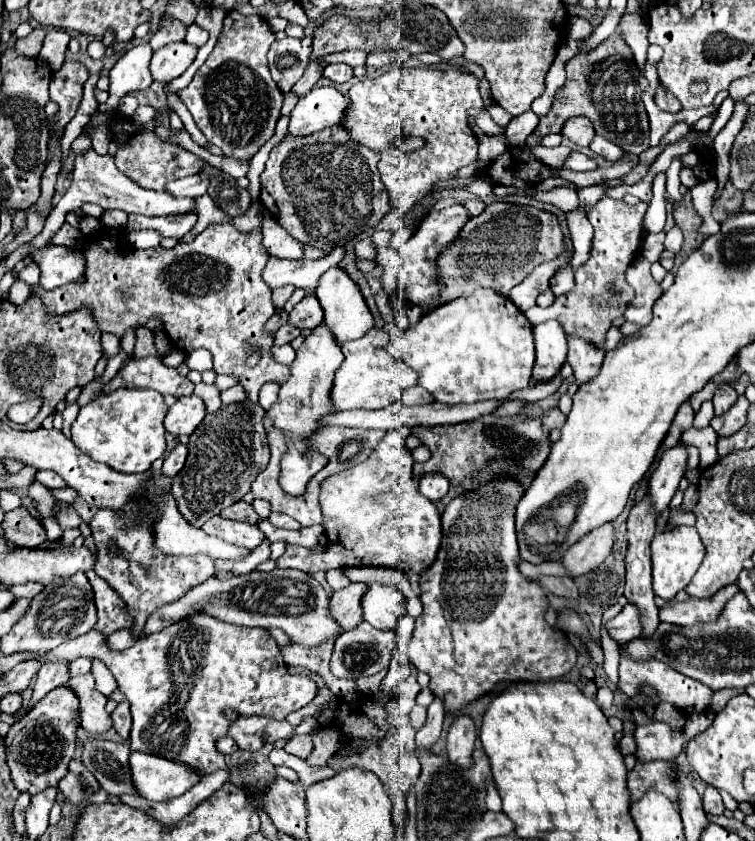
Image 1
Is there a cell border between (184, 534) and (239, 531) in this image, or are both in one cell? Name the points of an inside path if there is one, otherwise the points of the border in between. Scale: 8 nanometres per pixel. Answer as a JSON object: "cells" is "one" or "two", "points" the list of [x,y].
{"cells":"two","points":[[202,529],[206,534],[217,536],[227,543],[234,544],[235,547],[247,548],[247,551],[251,551]]}

